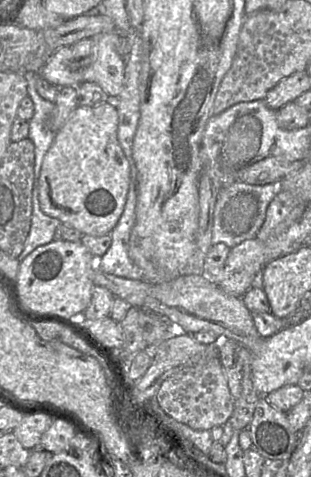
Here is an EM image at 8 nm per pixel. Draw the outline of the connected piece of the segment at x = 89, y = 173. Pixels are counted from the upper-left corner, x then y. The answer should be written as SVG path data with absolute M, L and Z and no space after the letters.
M109 99L95 106L78 106L70 114L56 133L41 165L38 197L40 208L46 215L77 229L83 235L110 234L124 210L131 181L130 165L119 144L117 130L118 113Z

